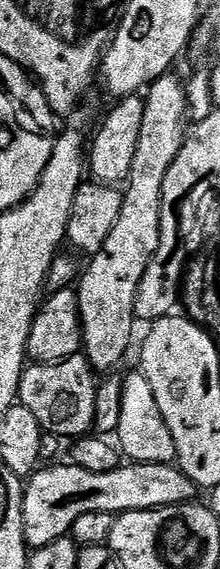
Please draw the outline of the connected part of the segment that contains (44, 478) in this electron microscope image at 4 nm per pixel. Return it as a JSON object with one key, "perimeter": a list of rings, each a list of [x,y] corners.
{"perimeter":[[[74,462],[63,463],[40,467],[26,481],[23,490],[23,533],[28,549],[34,550],[49,546],[49,542],[57,542],[57,538],[70,533],[73,522],[77,522],[81,514],[89,514],[93,510],[112,514],[140,512],[150,508],[186,504],[196,499],[195,484],[174,463],[127,462],[112,472],[90,472]]]}

